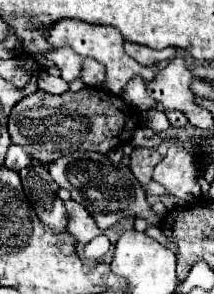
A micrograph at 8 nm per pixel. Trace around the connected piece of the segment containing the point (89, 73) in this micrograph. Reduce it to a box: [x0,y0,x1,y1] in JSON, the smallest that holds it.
[81,58,105,86]

